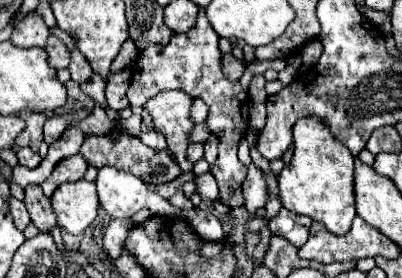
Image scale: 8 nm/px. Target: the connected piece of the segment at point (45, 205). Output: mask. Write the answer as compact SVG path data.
M32 184L26 188L26 208L30 212L32 222L40 228L40 232L50 232L56 226L56 214L52 210L50 198L44 196L40 184Z

